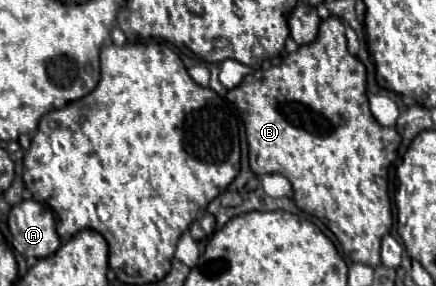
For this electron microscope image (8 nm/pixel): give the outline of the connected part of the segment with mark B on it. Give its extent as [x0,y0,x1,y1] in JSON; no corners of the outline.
[227,16,401,268]

